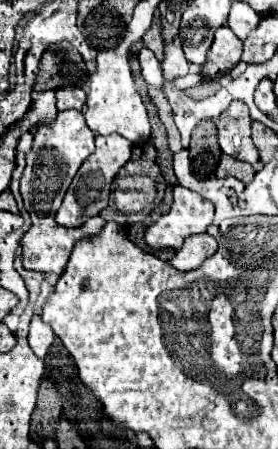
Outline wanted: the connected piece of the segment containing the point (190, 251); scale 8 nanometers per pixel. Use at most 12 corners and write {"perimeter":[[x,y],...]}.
{"perimeter":[[207,232],[185,238],[169,264],[195,270],[217,250]]}

